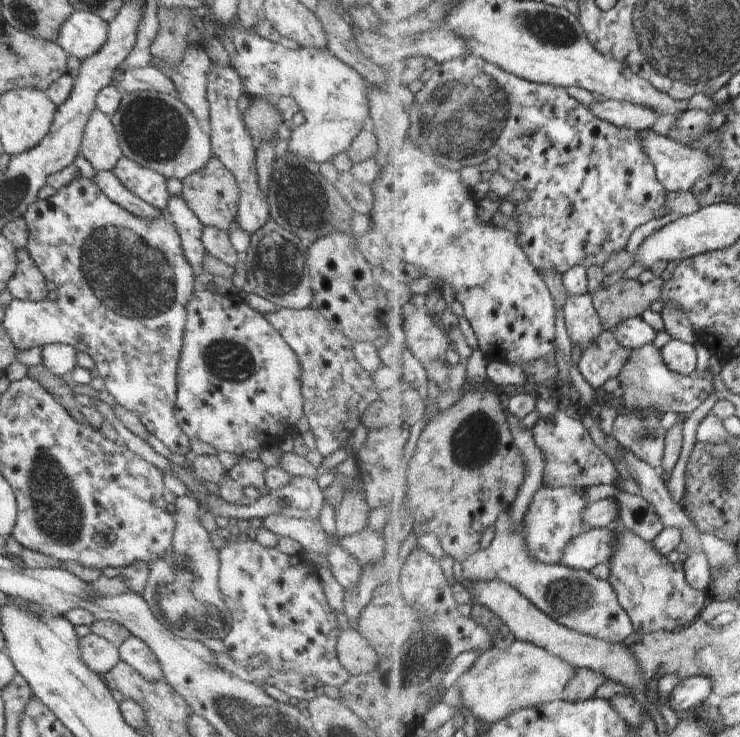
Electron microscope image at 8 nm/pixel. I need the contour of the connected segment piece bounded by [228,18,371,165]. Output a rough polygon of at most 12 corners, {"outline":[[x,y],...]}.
{"outline":[[228,28],[250,98],[293,98],[288,151],[322,164],[370,121],[366,80],[328,48]]}

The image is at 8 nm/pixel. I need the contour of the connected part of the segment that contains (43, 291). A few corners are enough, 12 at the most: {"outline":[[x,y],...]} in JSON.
{"outline":[[16,248],[14,274],[13,298],[46,299],[47,279],[27,250]]}

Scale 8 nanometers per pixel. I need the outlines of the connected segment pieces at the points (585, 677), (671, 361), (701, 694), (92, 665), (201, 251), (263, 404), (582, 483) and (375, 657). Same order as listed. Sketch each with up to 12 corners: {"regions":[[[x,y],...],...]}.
{"regions":[[[577,667],[563,698],[595,696],[608,679],[602,671]],[[672,339],[664,360],[678,374],[695,375],[696,345]],[[709,677],[687,678],[670,694],[679,717],[714,694]],[[94,633],[80,638],[86,666],[101,678],[121,660],[119,647]],[[179,194],[165,211],[196,278],[207,255],[204,226]],[[194,290],[173,413],[243,456],[298,434],[300,361],[242,298]],[[558,409],[534,426],[547,487],[618,484],[640,495],[581,416]],[[341,631],[336,652],[351,676],[382,660],[364,635]]]}

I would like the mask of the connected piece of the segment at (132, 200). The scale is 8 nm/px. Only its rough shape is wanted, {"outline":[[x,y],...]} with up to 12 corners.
{"outline":[[96,171],[92,182],[112,202],[137,217],[160,209],[128,190],[112,171]]}

